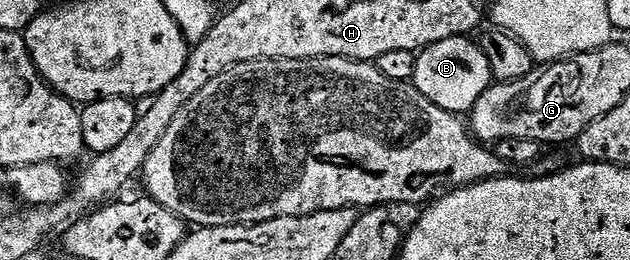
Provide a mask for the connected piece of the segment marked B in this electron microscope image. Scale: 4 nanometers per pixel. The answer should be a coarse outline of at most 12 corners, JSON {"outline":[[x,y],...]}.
{"outline":[[473,38],[417,52],[412,82],[440,109],[468,113],[492,86]]}

